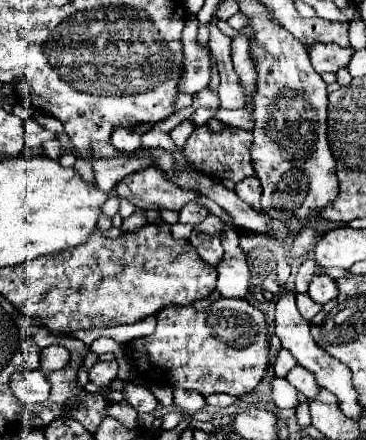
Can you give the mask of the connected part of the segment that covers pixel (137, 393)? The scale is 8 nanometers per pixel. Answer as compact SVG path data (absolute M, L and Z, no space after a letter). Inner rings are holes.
M132 382L126 384L124 398L134 406L136 412L154 412L154 408L158 406L154 394L146 386L138 386Z

